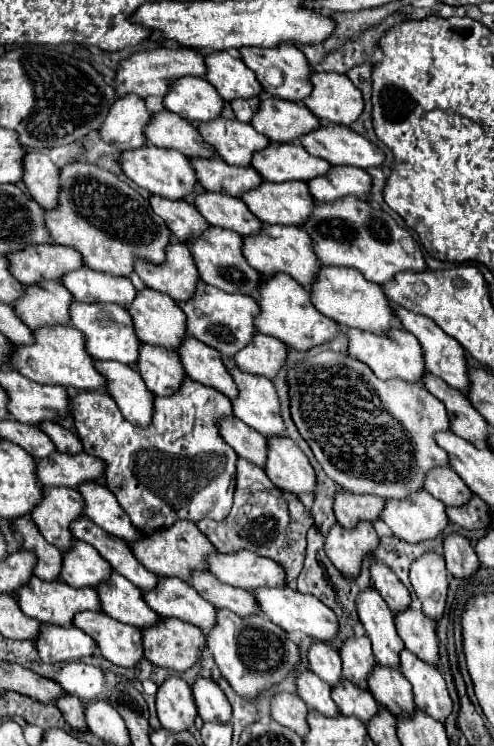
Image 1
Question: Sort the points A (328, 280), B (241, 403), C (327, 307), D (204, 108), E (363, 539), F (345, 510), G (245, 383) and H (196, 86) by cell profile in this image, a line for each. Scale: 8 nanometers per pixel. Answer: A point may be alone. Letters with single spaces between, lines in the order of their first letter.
A C
B G
D H
E
F

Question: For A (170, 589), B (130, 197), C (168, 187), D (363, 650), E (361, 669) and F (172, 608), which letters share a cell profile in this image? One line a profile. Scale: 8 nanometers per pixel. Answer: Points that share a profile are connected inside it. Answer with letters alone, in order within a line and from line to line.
A F
B
C
D E

